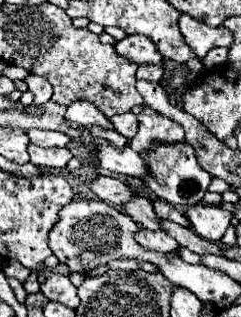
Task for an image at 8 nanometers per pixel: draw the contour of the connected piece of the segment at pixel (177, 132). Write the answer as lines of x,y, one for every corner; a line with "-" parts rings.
144,107
142,113
138,113
138,133
128,143
136,153
148,151
152,145
160,143
182,143
184,141
184,129
176,121
162,117
160,113
152,111
150,107

